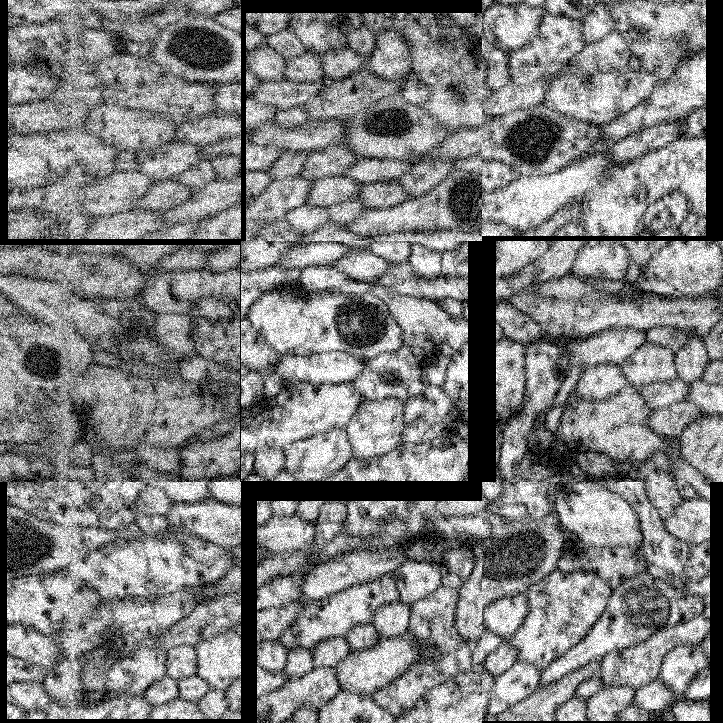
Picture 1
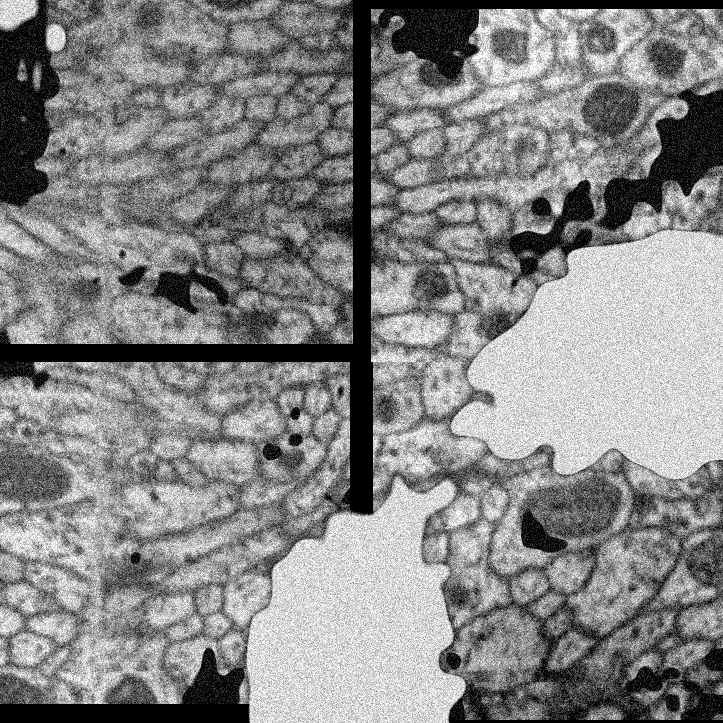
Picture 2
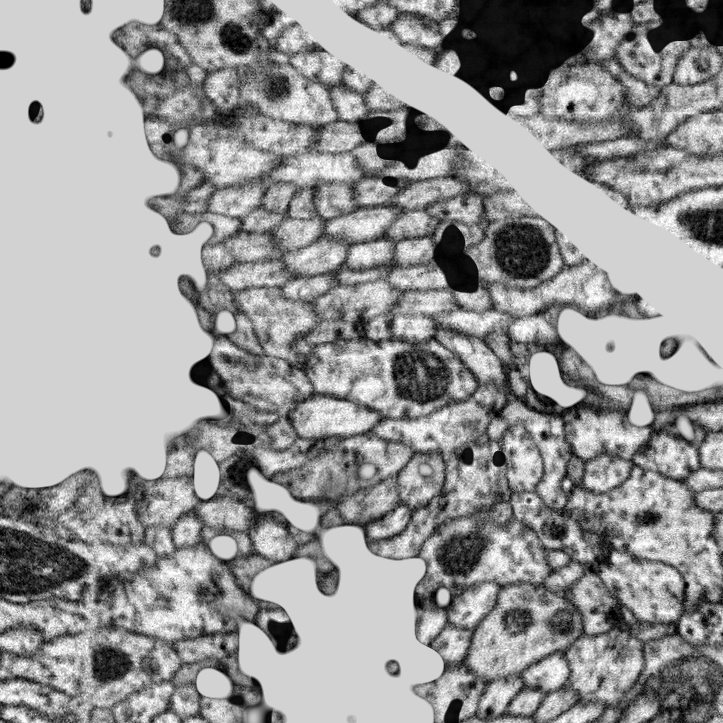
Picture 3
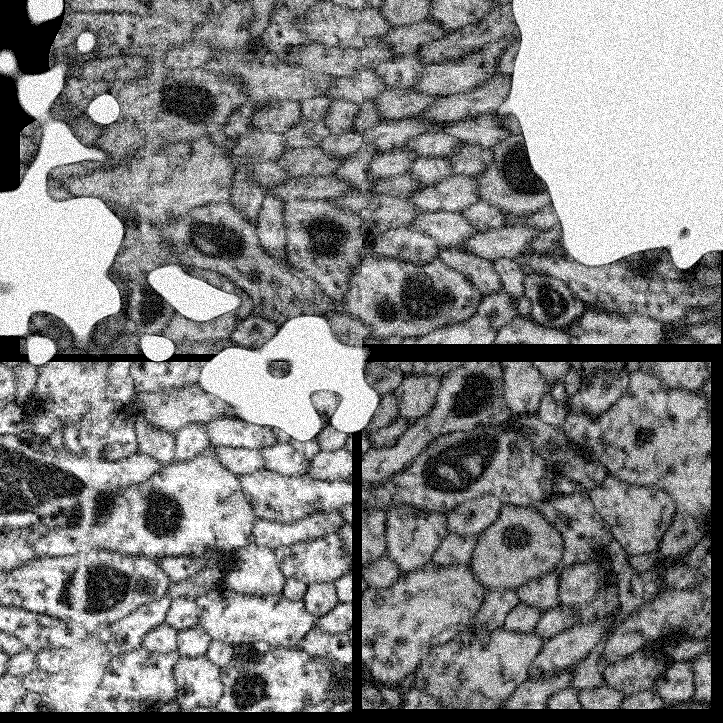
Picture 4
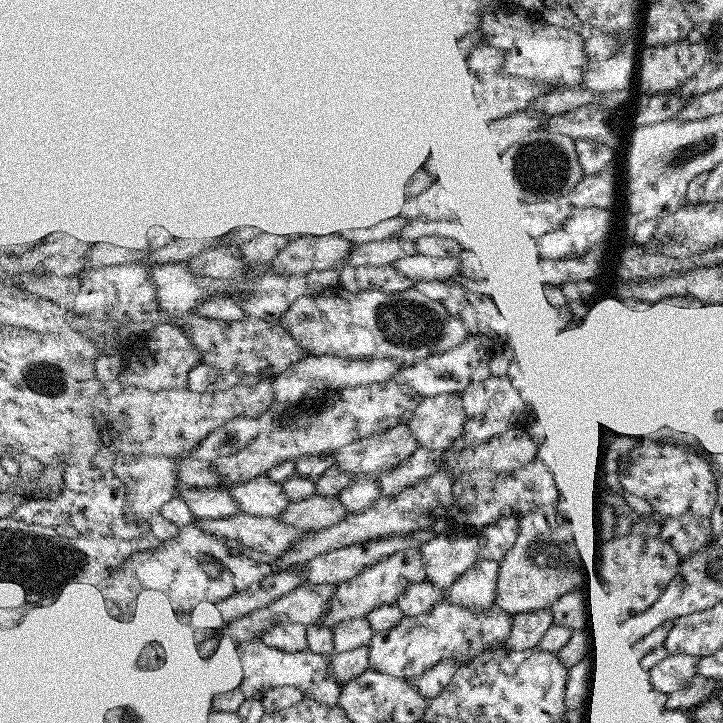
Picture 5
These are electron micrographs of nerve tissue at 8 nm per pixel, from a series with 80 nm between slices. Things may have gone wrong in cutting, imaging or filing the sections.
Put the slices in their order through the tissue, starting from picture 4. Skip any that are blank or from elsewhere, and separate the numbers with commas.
4, 3, 5, 1, 2

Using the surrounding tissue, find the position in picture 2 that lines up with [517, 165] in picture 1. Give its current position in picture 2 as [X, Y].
[594, 136]

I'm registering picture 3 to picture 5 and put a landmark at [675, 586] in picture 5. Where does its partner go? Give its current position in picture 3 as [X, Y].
[646, 680]

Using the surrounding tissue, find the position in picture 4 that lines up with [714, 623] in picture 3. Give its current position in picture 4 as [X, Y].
[699, 556]

